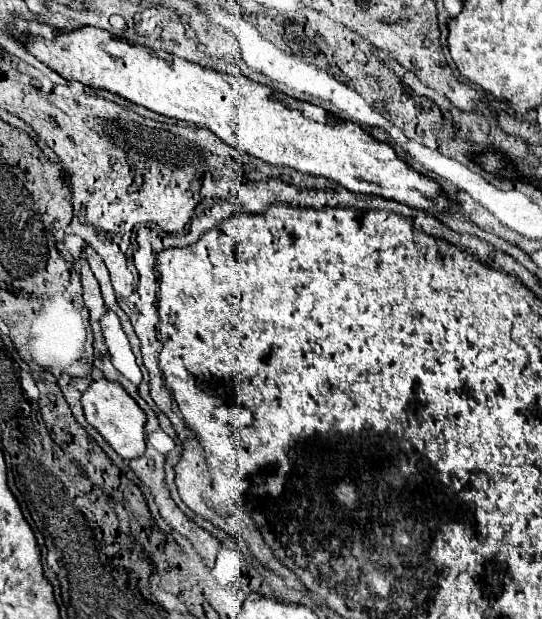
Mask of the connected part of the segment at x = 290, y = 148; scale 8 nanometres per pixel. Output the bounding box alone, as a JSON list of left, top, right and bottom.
[25,28,451,214]

